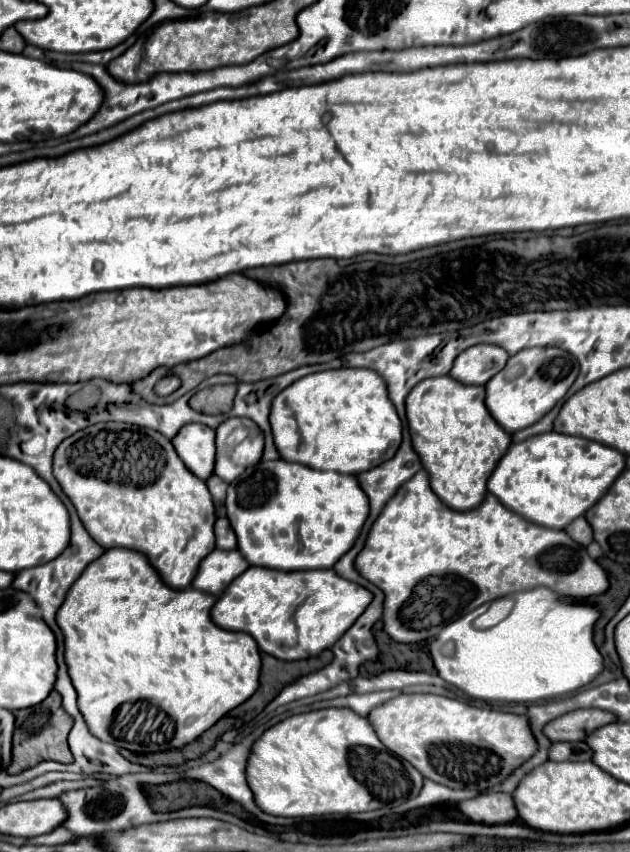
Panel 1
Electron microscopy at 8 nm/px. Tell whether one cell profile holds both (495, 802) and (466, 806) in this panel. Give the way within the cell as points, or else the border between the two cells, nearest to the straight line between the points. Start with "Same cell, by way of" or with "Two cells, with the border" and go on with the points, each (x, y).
Same cell, by way of (482, 807)

